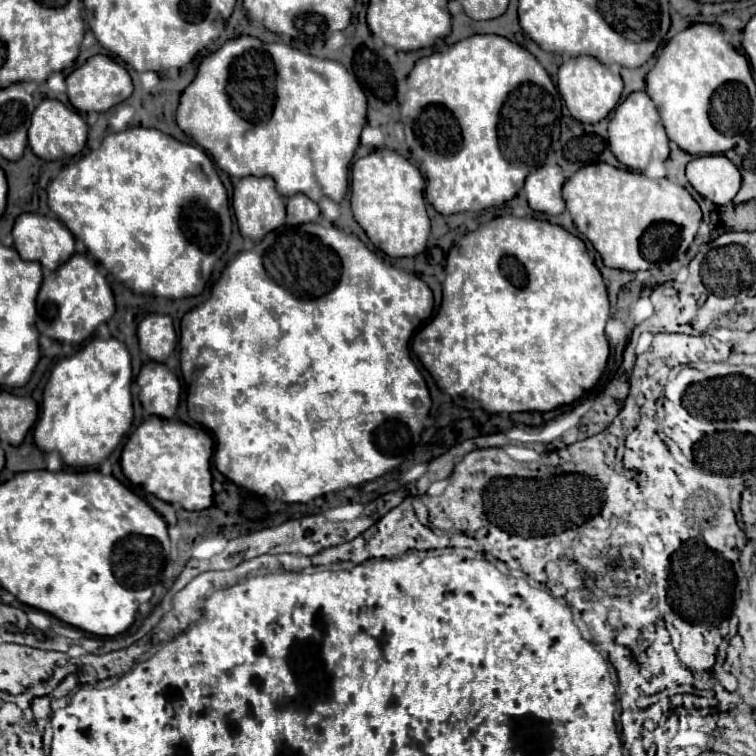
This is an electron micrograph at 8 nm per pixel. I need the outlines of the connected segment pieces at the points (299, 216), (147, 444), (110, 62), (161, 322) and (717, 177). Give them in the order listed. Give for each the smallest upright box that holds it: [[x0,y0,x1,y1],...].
[[287,193,319,225],[121,417,213,511],[67,55,133,113],[137,314,177,363],[687,155,741,205]]

